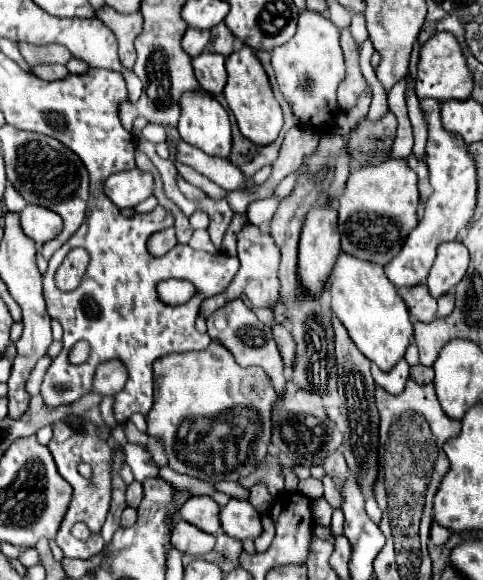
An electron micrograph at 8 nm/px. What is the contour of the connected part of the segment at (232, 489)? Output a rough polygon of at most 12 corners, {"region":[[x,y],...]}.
{"region":[[236,482],[212,484],[216,492],[248,500],[248,490],[242,490]]}

